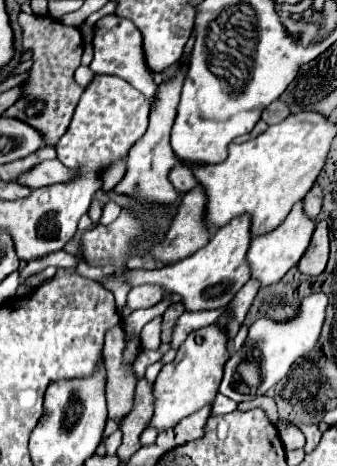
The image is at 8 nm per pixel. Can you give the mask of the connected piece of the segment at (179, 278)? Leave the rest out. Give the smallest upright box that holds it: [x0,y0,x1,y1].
[122,215,250,311]

